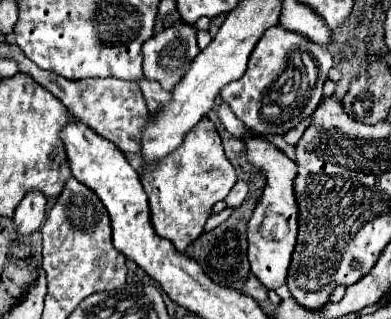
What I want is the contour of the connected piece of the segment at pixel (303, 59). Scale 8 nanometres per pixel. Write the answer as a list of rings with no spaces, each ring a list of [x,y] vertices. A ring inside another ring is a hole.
[[[276,25],[256,43],[242,79],[228,83],[220,91],[220,97],[248,129],[260,135],[286,135],[318,107],[330,67],[332,55],[324,47]]]

